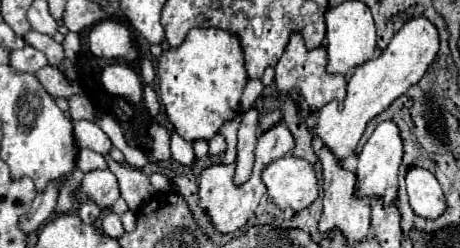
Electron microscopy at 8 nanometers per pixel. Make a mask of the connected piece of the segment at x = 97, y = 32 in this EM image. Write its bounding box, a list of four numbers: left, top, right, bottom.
[88,20,138,64]

